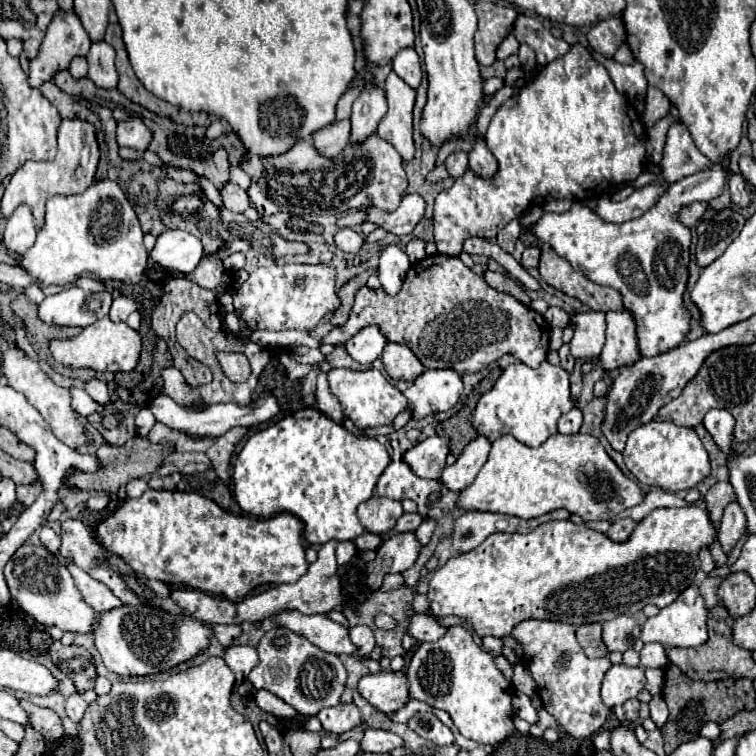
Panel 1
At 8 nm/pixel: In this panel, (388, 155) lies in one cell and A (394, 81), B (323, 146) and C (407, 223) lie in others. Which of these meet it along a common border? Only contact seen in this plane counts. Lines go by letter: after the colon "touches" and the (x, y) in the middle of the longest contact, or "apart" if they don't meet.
A: touches (391, 144)
B: touches (323, 154)
C: touches (386, 210)

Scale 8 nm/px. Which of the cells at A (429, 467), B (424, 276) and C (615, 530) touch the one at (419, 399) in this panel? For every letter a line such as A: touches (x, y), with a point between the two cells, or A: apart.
A: apart
B: touches (445, 368)
C: apart

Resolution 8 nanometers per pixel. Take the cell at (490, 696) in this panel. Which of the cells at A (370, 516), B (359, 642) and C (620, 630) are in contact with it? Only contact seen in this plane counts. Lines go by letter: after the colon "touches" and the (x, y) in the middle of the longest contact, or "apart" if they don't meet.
A: apart
B: apart
C: apart

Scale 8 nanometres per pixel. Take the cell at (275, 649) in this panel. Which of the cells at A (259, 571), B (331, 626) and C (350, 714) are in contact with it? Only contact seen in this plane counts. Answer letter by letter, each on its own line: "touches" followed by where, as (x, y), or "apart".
A: apart
B: touches (308, 640)
C: touches (327, 706)

